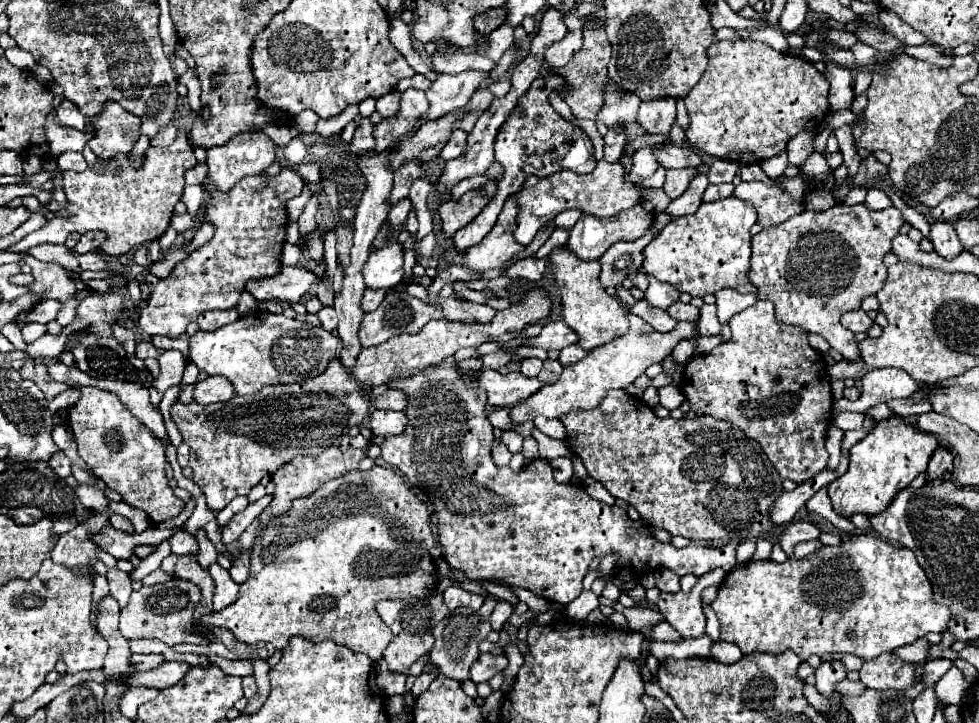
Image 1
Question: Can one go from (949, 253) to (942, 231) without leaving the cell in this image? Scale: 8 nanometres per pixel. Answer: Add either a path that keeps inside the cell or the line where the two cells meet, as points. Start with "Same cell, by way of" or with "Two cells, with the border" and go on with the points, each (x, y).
Same cell, by way of (938, 246)

